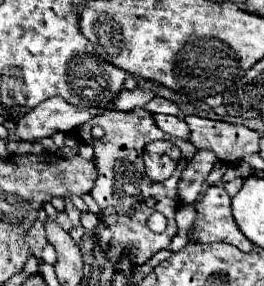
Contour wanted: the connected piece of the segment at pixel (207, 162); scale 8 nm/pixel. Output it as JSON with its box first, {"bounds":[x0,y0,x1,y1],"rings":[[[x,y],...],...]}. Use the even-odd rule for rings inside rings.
{"bounds":[177,150,217,206],"rings":[[[201,150],[193,156],[193,160],[185,166],[179,184],[177,184],[177,206],[185,206],[185,204],[193,204],[199,194],[201,194],[201,186],[205,184],[209,172],[213,170],[217,162],[217,156],[209,150]]]}

